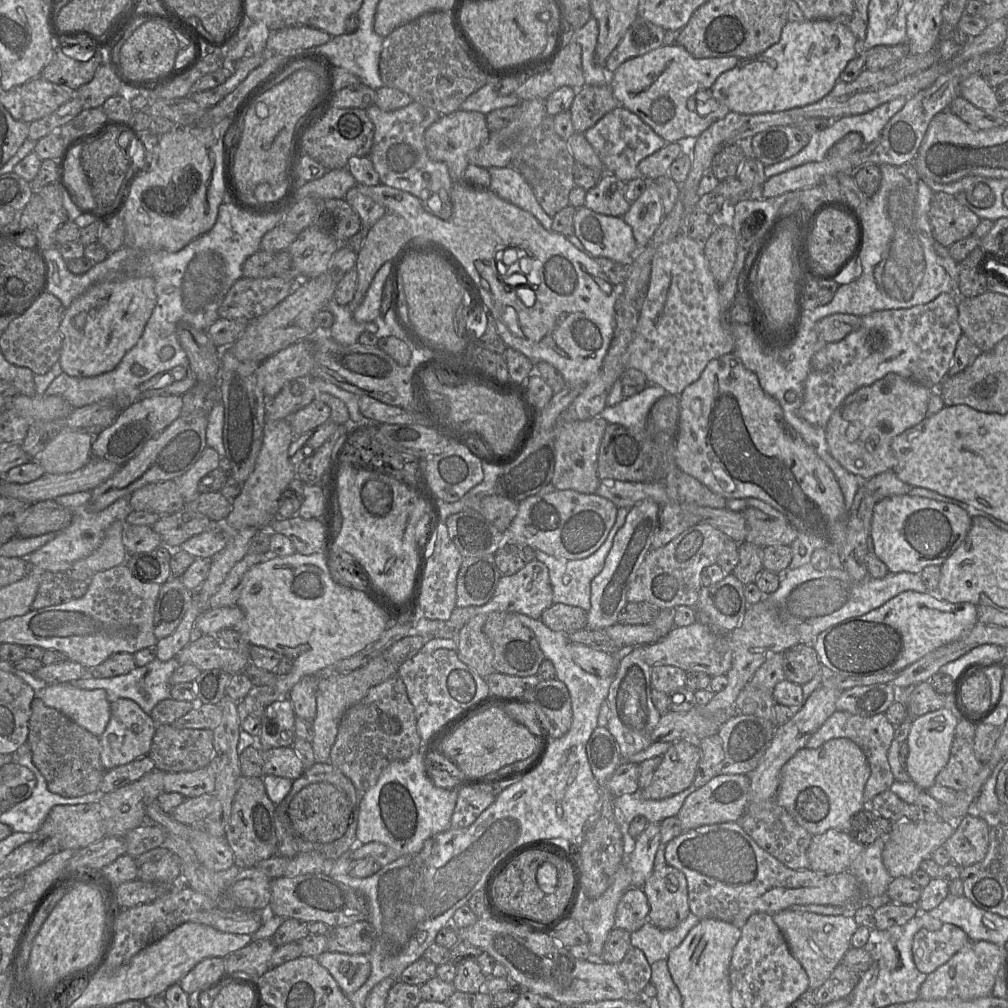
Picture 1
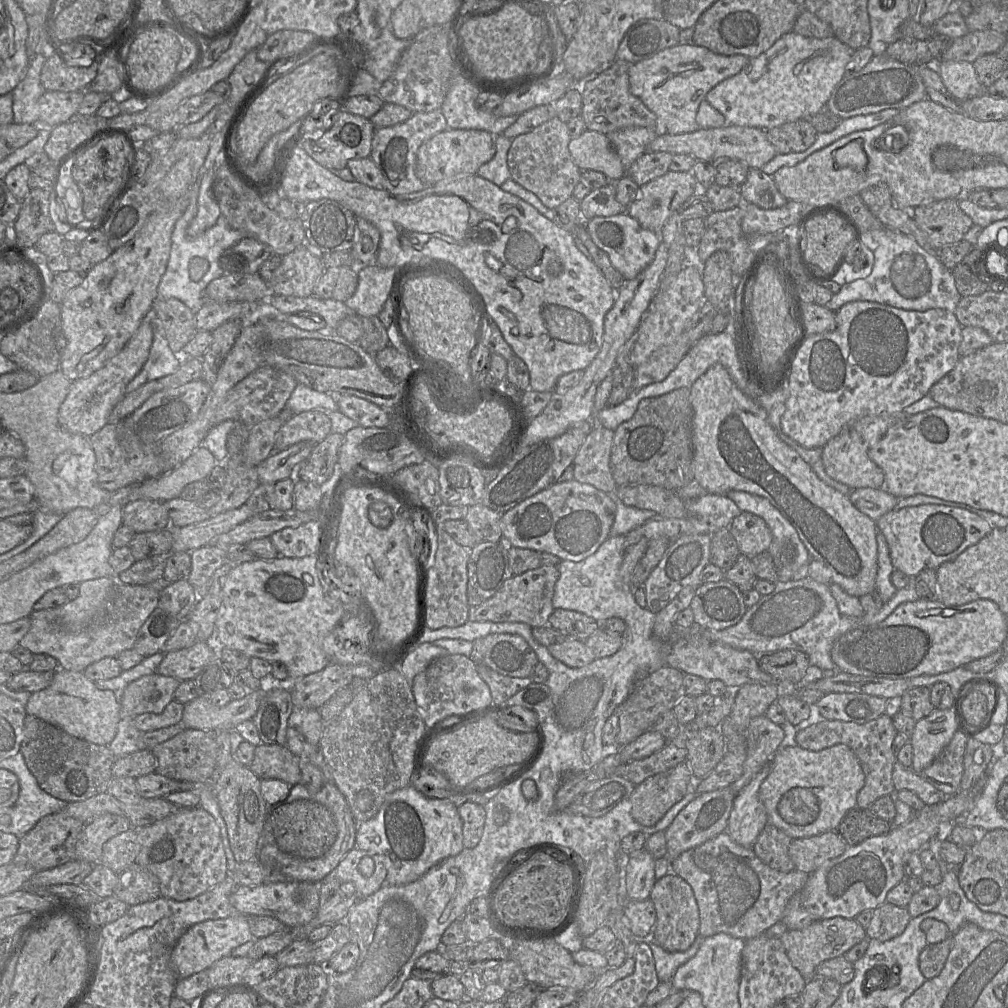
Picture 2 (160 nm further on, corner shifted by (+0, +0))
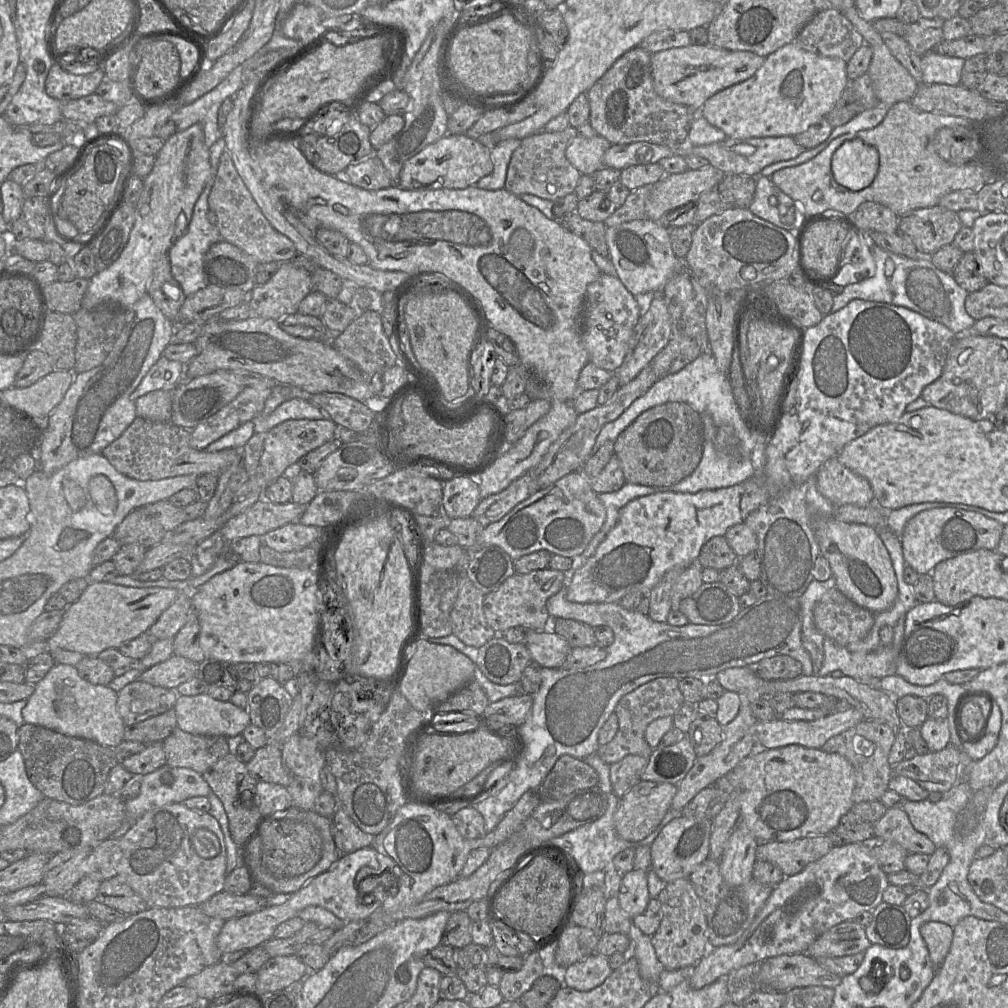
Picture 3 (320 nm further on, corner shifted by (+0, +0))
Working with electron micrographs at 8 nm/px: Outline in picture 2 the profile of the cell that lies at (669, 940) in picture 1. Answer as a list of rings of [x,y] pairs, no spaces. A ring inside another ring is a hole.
[[[697,935],[689,949],[680,952],[668,952],[652,940],[649,945],[653,954],[655,969],[660,982],[671,981],[676,970],[695,956],[701,944],[701,936]]]

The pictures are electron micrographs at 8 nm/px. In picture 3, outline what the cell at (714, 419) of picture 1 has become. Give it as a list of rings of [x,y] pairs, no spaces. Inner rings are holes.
[[[833,516],[814,520],[814,532],[836,580],[836,588],[857,605],[873,613],[890,608],[898,596],[893,564],[878,531],[869,525],[847,523]]]

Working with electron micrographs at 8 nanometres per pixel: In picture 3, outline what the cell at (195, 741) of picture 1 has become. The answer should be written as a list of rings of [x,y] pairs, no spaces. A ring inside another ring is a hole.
[[[176,727],[162,742],[166,765],[189,768],[202,775],[229,753],[227,738],[192,735]]]

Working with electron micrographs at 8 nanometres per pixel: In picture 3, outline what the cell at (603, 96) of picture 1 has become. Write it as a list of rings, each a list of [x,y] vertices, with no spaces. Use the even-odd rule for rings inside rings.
[[[640,46],[625,52],[586,93],[590,107],[589,124],[611,145],[648,142],[669,146],[687,143],[698,111],[665,100],[655,92],[651,55]]]

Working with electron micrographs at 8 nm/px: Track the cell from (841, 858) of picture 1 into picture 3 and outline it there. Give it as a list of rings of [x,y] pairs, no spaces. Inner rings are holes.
[[[813,835],[786,842],[759,843],[756,860],[767,861],[781,869],[785,877],[795,875],[818,860],[833,847],[829,835]]]

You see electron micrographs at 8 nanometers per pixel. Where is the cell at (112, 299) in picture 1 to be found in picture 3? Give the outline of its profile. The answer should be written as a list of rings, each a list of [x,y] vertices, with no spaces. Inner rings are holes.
[[[201,124],[177,131],[164,141],[153,169],[144,179],[129,240],[119,258],[89,280],[82,308],[114,304],[130,310],[148,292],[156,263],[188,229],[194,205],[211,176],[209,158]]]

